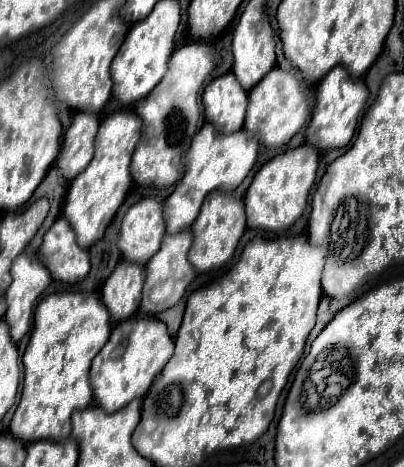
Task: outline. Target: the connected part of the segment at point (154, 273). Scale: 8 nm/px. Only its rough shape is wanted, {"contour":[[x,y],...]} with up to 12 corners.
{"contour":[[191,230],[167,234],[145,266],[141,310],[159,314],[195,278]]}

